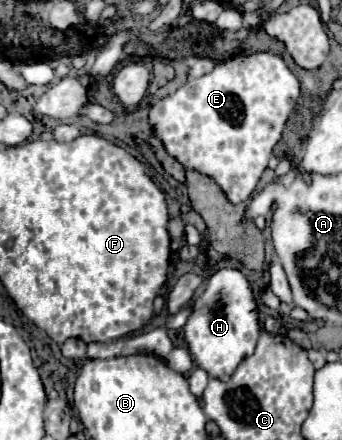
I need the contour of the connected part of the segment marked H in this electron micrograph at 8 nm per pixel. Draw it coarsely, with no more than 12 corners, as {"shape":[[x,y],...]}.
{"shape":[[218,268],[192,302],[184,338],[226,380],[260,338],[250,280]]}

